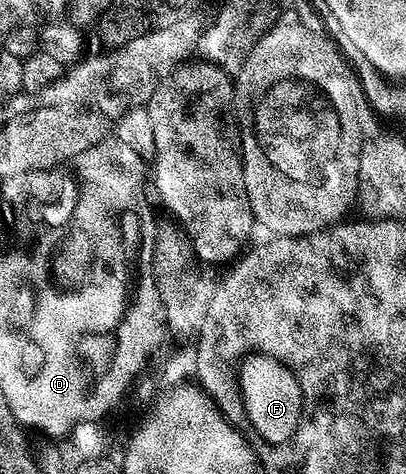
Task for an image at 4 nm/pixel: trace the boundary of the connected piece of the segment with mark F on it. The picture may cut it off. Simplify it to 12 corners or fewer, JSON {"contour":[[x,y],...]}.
{"contour":[[269,355],[239,364],[241,400],[258,440],[288,444],[301,386],[273,383]]}

